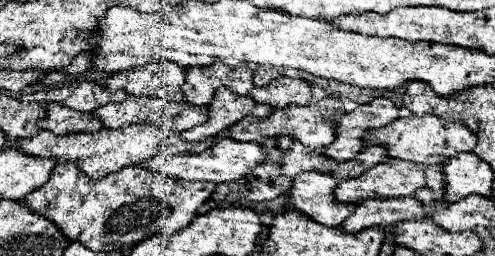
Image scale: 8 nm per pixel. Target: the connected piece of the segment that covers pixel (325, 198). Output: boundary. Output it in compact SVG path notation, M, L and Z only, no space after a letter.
M299 173L293 179L291 191L287 191L287 207L327 227L339 227L353 213L355 205L335 201L335 187L337 179L327 173Z

